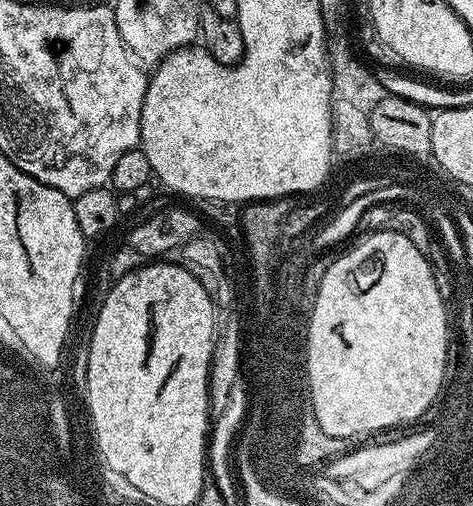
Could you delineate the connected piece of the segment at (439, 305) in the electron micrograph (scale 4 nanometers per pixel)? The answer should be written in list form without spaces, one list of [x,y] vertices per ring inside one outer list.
[[[371,231],[350,252],[334,259],[319,286],[314,337],[310,341],[306,374],[310,398],[327,434],[352,441],[355,436],[397,428],[417,420],[438,402],[448,352],[448,316],[426,253],[403,233]]]

